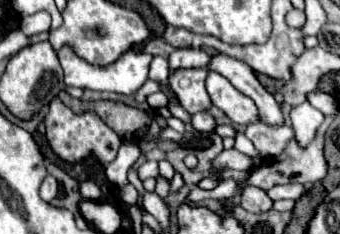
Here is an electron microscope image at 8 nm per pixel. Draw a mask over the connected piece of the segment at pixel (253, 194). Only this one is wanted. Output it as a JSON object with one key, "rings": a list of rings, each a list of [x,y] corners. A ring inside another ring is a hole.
{"rings":[[[246,186],[242,190],[242,208],[248,212],[266,212],[272,208],[272,200],[268,198],[268,194],[264,190]]]}

